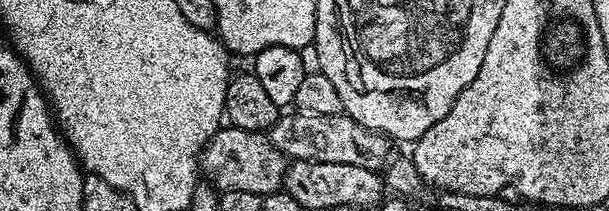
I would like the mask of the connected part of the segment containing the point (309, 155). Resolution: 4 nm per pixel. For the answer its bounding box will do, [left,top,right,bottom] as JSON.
[267,112,393,171]

